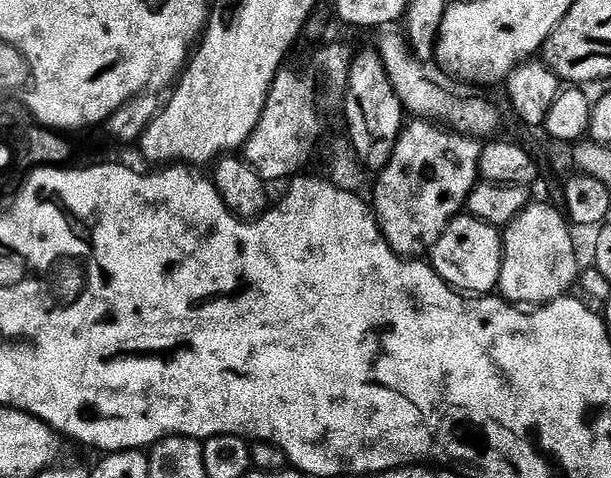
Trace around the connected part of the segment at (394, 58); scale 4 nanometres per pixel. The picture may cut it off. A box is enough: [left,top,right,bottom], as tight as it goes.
[377,32,501,137]

